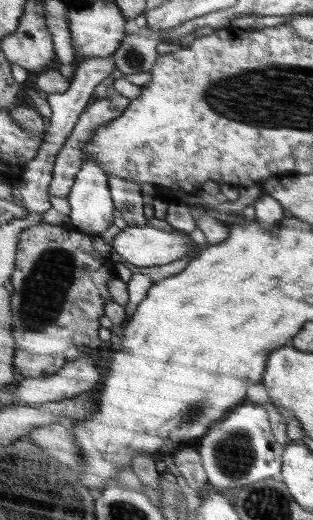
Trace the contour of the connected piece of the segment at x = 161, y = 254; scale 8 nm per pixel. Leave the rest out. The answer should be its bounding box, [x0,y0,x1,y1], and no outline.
[113,224,194,267]

